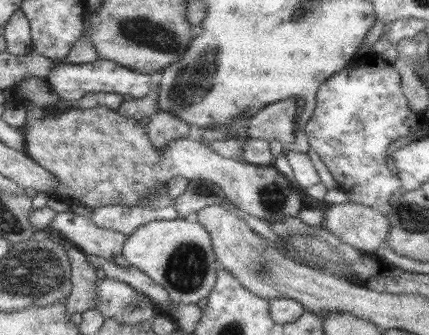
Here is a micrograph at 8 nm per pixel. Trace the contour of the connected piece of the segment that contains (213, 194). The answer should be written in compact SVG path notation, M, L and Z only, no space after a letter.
M206 179L188 181L184 193L174 198L171 206L176 208L178 216L184 220L194 219L196 213L208 205L220 205L227 202L224 192L215 183Z

